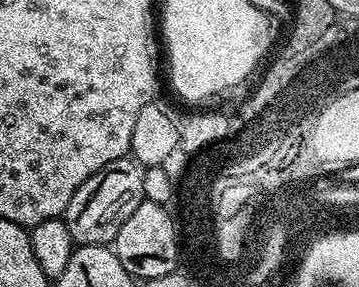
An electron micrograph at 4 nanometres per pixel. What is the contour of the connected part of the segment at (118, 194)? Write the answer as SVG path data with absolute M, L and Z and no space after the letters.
M126 157L103 165L103 169L87 177L87 181L75 189L63 216L67 229L71 229L74 244L87 247L112 244L119 229L123 229L123 221L127 221L127 217L131 217L131 213L135 213L145 199L144 176L141 164Z

